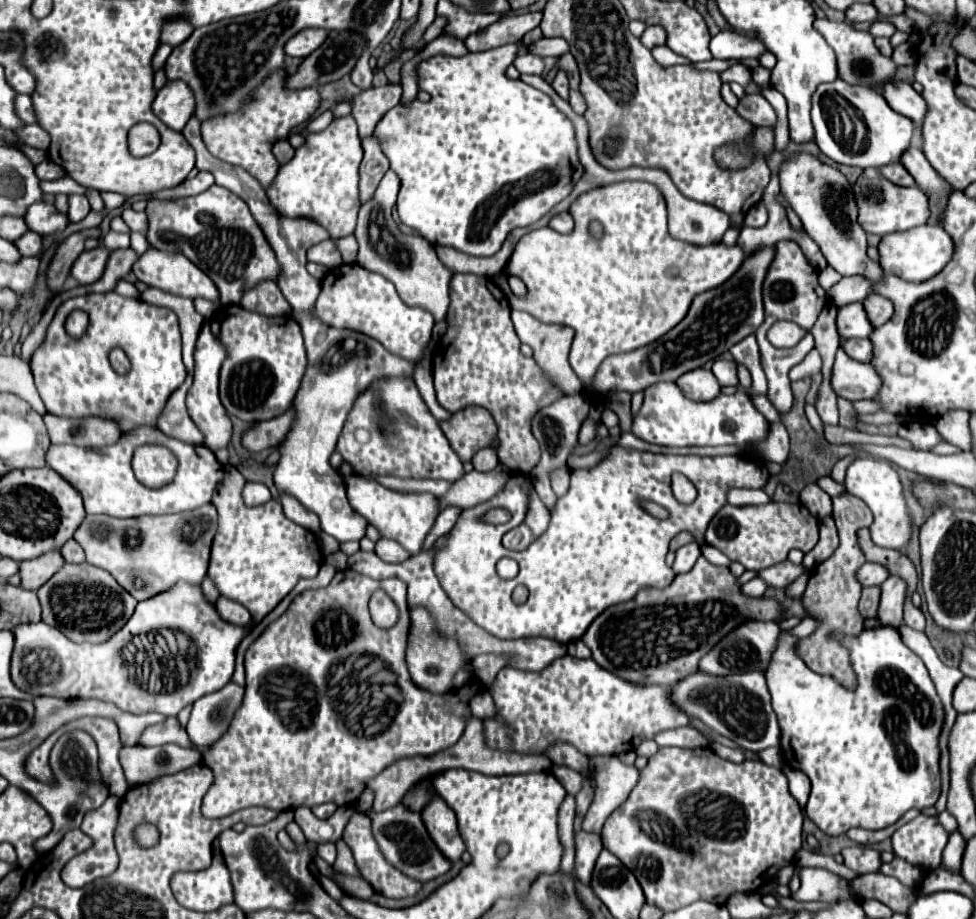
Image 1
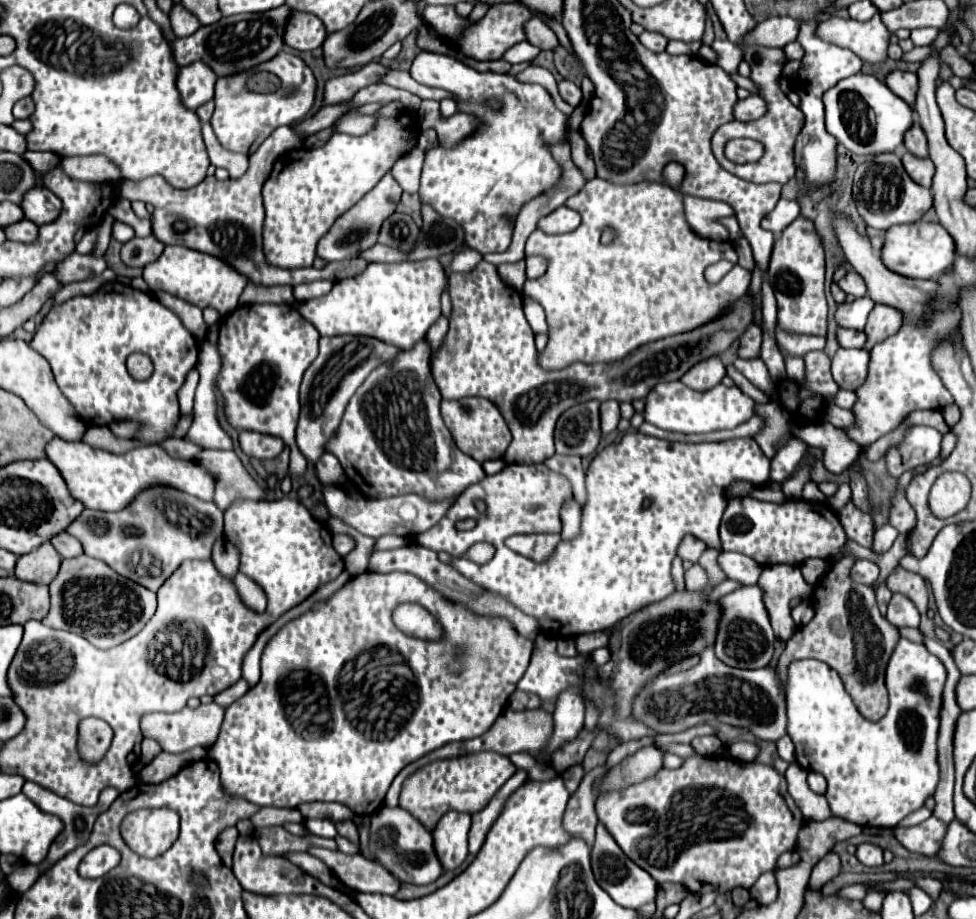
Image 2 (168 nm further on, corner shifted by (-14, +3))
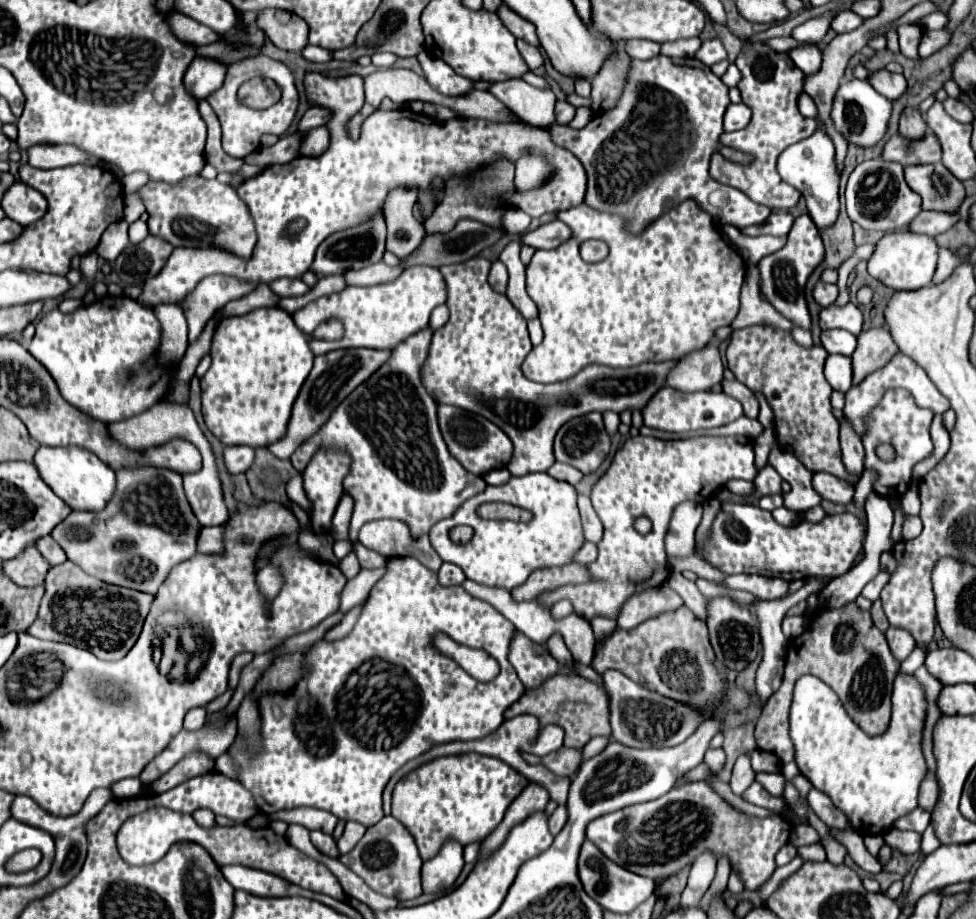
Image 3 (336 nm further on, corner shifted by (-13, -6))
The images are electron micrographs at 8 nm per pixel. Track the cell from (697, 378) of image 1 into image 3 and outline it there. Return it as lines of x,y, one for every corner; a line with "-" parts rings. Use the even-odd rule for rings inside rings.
716,344
690,352
672,368
666,384
680,392
702,392
722,382
722,362

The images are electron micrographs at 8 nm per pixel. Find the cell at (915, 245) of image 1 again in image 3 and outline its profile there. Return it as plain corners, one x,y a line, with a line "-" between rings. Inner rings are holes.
900,230
884,234
876,244
872,258
868,260
868,272
892,290
918,290
932,284
938,262
938,242
926,234
914,234
910,230

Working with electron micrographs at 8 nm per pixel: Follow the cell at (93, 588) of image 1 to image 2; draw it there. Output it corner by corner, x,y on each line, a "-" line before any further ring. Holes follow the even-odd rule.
87,555
63,559
59,573
49,583
49,591
51,609
41,623
53,629
67,629
77,633
99,649
117,647
137,635
153,617
157,607
157,595
153,591
121,577
111,567
107,567
107,563

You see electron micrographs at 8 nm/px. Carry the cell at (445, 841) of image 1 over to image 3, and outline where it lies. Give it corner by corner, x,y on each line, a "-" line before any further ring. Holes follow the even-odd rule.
446,840
440,848
440,852
426,860
422,866
422,888
424,894
436,894
444,888
450,888
458,874
462,872
464,856
462,856
462,844
456,840

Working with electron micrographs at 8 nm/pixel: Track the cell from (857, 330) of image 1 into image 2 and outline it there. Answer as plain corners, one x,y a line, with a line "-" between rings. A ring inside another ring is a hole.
869,297
855,299
853,303
845,301
845,303
837,305
835,321
837,321
839,327
851,327
851,329
863,331
865,323
867,323
867,317
869,317
873,307
875,307
875,303

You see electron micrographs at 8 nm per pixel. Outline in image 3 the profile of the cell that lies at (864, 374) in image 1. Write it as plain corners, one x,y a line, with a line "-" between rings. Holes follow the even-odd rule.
840,354
828,356
824,374
834,390
848,392
852,388
852,360
848,356
840,356

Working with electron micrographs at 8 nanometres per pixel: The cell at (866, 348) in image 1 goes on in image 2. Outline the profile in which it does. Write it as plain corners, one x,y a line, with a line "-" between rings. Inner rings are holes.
837,327
837,341
839,341
841,347
857,347
857,349
861,349
863,343
865,343
865,333
855,331
855,329

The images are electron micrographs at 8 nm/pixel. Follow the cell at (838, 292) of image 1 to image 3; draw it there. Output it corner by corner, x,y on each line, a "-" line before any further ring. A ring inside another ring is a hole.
818,282
816,288
814,288
814,298
820,306
830,306
836,298
838,298
838,286
836,284
824,284
824,282

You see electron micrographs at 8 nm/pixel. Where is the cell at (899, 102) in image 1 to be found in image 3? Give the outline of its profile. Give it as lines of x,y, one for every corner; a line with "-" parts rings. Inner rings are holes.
878,70
872,74
870,78
870,84
882,94
886,96
888,100
898,100
904,96
908,84
906,84
906,78
902,74
892,74
888,70

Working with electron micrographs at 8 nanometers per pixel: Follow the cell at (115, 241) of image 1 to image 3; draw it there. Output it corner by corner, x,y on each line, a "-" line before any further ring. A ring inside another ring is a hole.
120,220
120,222
110,224
110,228
106,228
96,252
98,252
98,256
106,258
108,262
114,262
128,244
130,244
130,240
128,240
128,222

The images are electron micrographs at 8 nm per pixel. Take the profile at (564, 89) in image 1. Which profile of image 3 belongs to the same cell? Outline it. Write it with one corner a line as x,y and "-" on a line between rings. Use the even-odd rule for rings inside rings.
558,100
556,102
556,122
558,124
568,124
574,118
576,108
568,100

